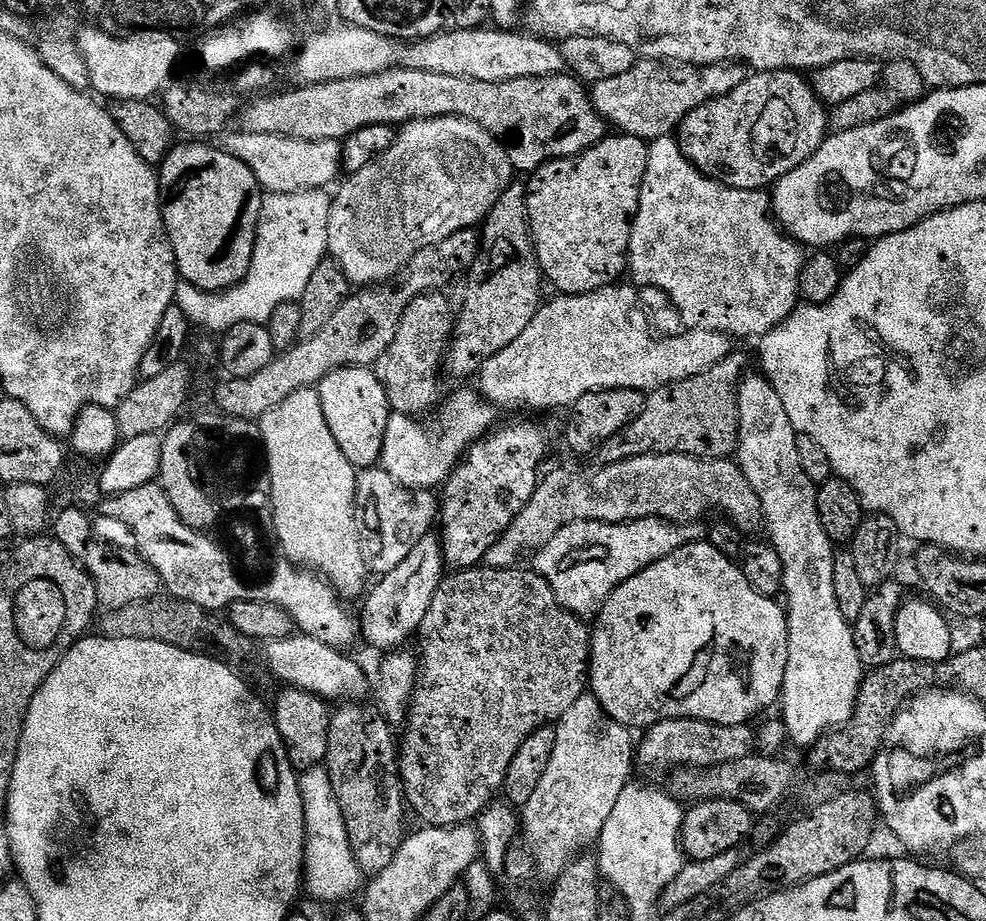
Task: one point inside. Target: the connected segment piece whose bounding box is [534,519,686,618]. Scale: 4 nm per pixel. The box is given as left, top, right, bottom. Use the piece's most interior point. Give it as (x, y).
(586, 561)

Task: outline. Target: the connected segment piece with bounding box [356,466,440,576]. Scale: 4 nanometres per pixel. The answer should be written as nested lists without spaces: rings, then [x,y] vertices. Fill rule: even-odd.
[[[373,466],[359,469],[356,473],[356,500],[373,504],[378,526],[384,534],[384,542],[376,558],[370,562],[371,571],[378,576],[391,572],[406,559],[418,539],[429,535],[430,526],[437,521],[440,506],[427,489],[410,489],[394,484],[387,471]]]

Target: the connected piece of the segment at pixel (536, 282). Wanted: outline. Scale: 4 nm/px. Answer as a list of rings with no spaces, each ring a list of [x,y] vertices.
[[[509,183],[507,189],[500,193],[500,197],[496,199],[496,205],[488,213],[488,221],[486,222],[486,238],[488,239],[488,271],[490,275],[488,279],[484,279],[480,284],[468,283],[468,297],[466,298],[467,307],[464,310],[463,319],[460,325],[456,327],[455,333],[452,335],[452,341],[448,346],[446,355],[446,368],[453,372],[456,376],[466,376],[470,372],[475,373],[479,369],[481,363],[488,359],[495,352],[501,352],[506,346],[510,346],[510,342],[514,342],[514,338],[518,338],[518,334],[522,334],[522,330],[526,330],[526,326],[530,326],[532,319],[536,317],[536,311],[542,307],[542,299],[540,300],[540,280],[542,284],[542,273],[540,270],[540,261],[536,258],[536,246],[532,243],[532,228],[528,225],[528,194],[523,183]]]

